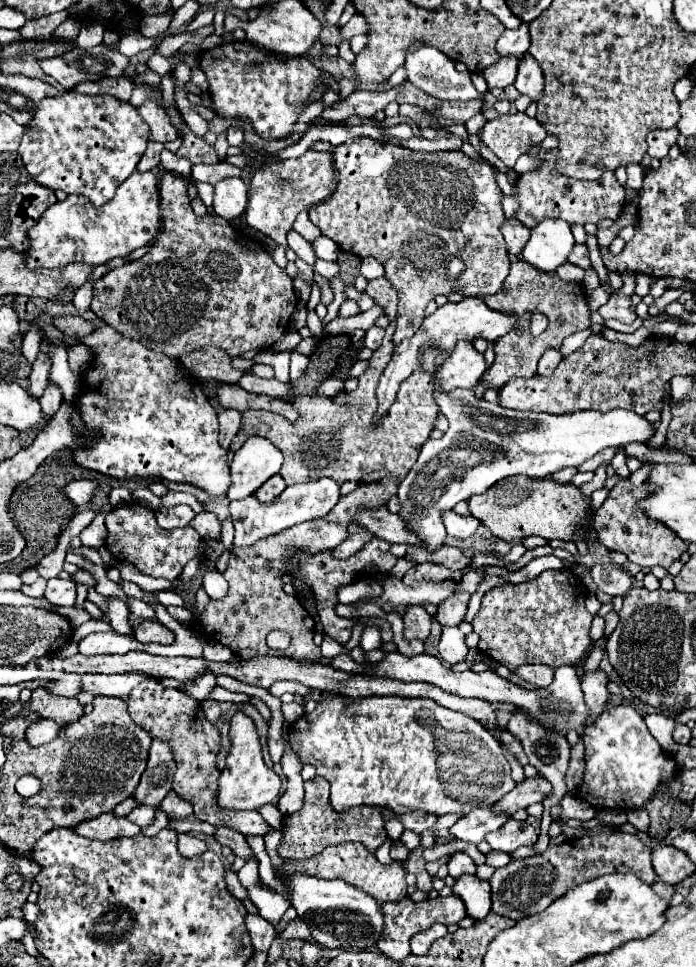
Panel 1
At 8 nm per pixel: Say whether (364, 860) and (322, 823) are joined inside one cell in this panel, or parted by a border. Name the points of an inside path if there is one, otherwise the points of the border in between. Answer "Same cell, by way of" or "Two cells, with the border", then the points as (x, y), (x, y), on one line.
Two cells, with the border (285, 860), (306, 860), (320, 854), (329, 846), (342, 844), (343, 842), (361, 842), (372, 853), (375, 853)

